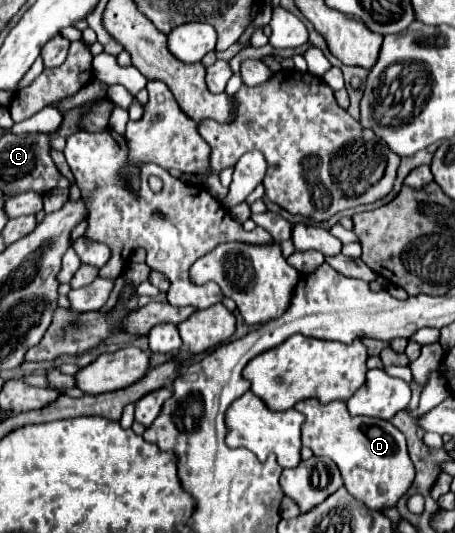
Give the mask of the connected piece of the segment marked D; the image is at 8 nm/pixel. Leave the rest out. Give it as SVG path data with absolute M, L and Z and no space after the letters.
M311 398L297 402L295 408L305 414L303 446L309 446L315 456L331 458L339 466L345 488L353 498L377 512L397 506L413 484L415 468L407 454L405 436L391 422L381 418L351 416L347 404L341 400L321 404Z

